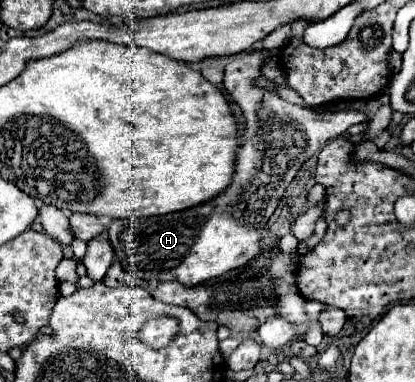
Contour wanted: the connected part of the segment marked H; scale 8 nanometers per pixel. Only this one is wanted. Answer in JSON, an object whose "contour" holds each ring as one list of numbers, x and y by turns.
{"contour":[[244,51,230,59,224,73,224,89,242,109,246,129,236,153,232,183,214,199,158,217,146,219,114,219,108,225,108,239,116,259,124,271,146,281,180,281,182,285,198,285,218,277,234,267,246,265,260,253,258,241,272,217,286,187,296,177,304,161,308,161,330,139,340,137,350,125,364,123,366,115,356,111,312,111,292,105,274,91,256,85,272,51]]}

